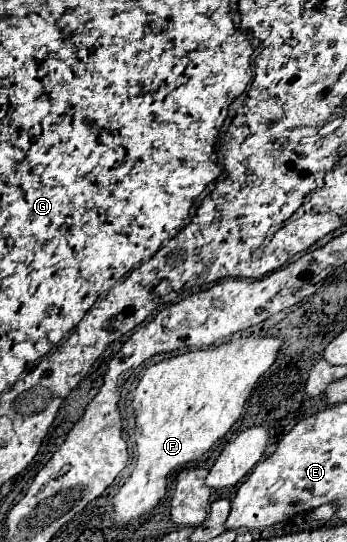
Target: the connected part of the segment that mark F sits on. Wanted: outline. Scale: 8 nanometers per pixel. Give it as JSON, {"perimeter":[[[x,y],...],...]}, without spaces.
{"perimeter":[[[260,335],[260,337],[240,337],[230,339],[222,345],[208,347],[208,349],[196,349],[188,351],[184,355],[174,355],[170,359],[164,359],[144,371],[144,377],[134,391],[132,407],[136,411],[136,467],[130,475],[130,479],[122,485],[118,495],[114,497],[114,515],[120,525],[140,517],[142,513],[148,513],[156,507],[156,503],[166,495],[168,475],[184,467],[190,461],[196,461],[202,457],[220,437],[224,437],[230,427],[238,421],[242,415],[244,403],[250,397],[256,381],[276,363],[282,339],[272,335]]]}

